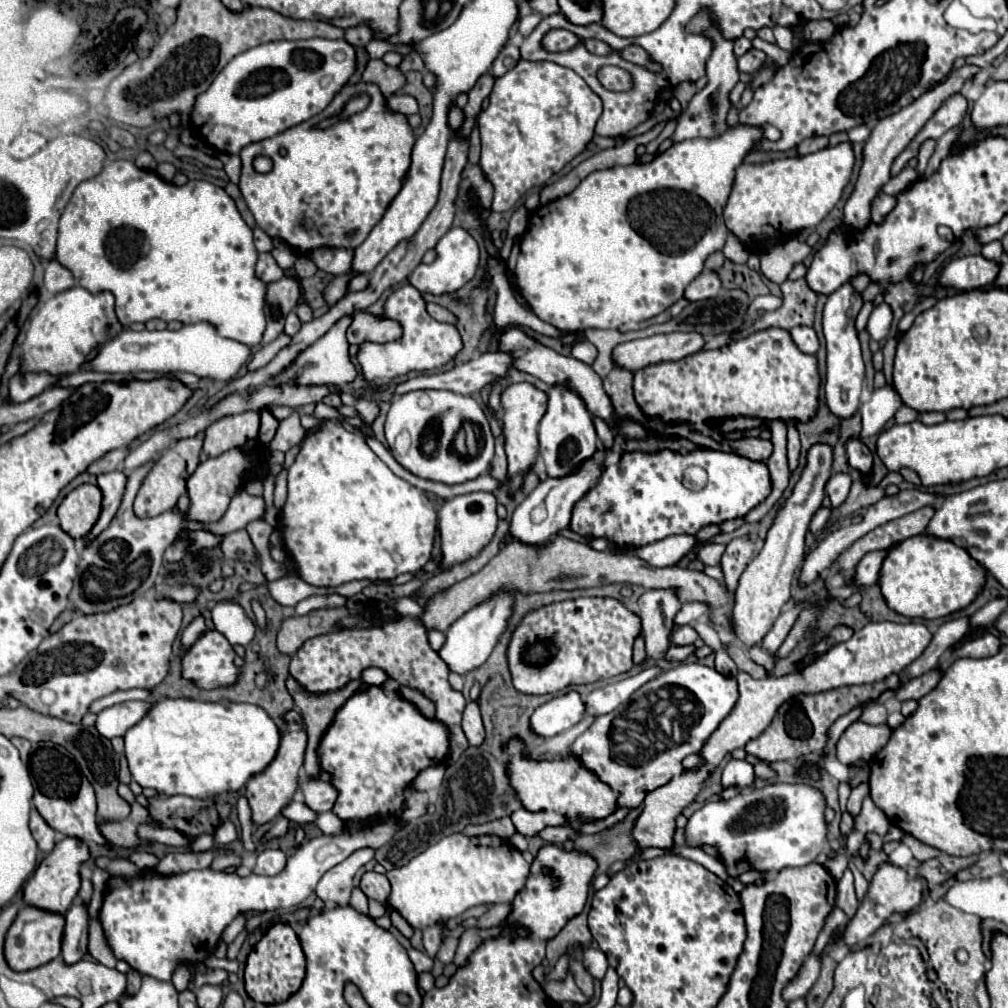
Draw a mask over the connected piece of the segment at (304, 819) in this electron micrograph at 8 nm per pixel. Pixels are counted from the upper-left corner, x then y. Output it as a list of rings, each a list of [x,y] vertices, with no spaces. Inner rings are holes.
[[[291,800],[283,810],[281,810],[281,816],[297,822],[297,824],[307,824],[307,822],[313,822],[315,820],[315,812],[311,808],[307,808],[301,800]]]

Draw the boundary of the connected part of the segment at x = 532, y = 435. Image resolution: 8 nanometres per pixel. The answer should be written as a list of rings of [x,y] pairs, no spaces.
[[[521,382],[509,386],[503,396],[503,434],[505,434],[505,452],[509,458],[509,478],[513,478],[519,472],[525,472],[537,462],[539,442],[537,442],[537,426],[543,418],[543,412],[547,410],[547,394],[537,390],[535,386]]]

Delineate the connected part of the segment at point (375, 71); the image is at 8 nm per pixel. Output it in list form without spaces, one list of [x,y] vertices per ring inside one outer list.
[[[369,60],[363,70],[363,80],[377,84],[385,98],[393,96],[405,84],[405,76],[397,68],[387,66],[383,60]]]

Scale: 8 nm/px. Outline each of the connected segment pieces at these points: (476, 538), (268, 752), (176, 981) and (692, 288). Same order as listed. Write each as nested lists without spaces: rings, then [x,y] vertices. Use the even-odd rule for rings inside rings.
[[[471,492],[463,496],[455,496],[445,500],[445,504],[437,510],[439,520],[439,544],[441,544],[441,562],[439,570],[463,564],[477,556],[493,538],[497,530],[497,500],[491,492]]]
[[[161,698],[155,700],[147,714],[125,732],[123,740],[131,776],[139,786],[147,786],[169,796],[183,794],[191,798],[207,798],[225,792],[237,792],[253,774],[261,772],[273,760],[279,748],[279,728],[267,716],[267,712],[255,704]]]
[[[179,966],[177,970],[175,970],[175,974],[173,974],[173,986],[178,992],[182,992],[187,988],[187,984],[189,984],[189,980],[191,980],[191,972],[187,970],[187,966]]]
[[[703,270],[687,288],[685,288],[685,298],[691,302],[697,300],[707,300],[711,296],[717,296],[717,292],[721,290],[721,280],[717,276],[717,272],[713,270]]]

